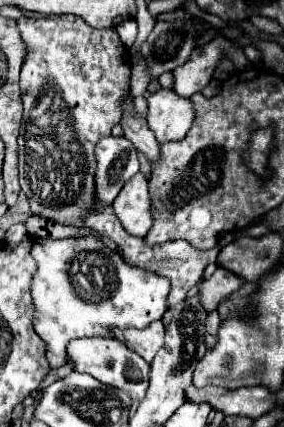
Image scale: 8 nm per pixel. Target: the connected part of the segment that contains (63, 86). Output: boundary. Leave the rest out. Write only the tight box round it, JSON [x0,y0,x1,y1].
[18,16,220,306]

